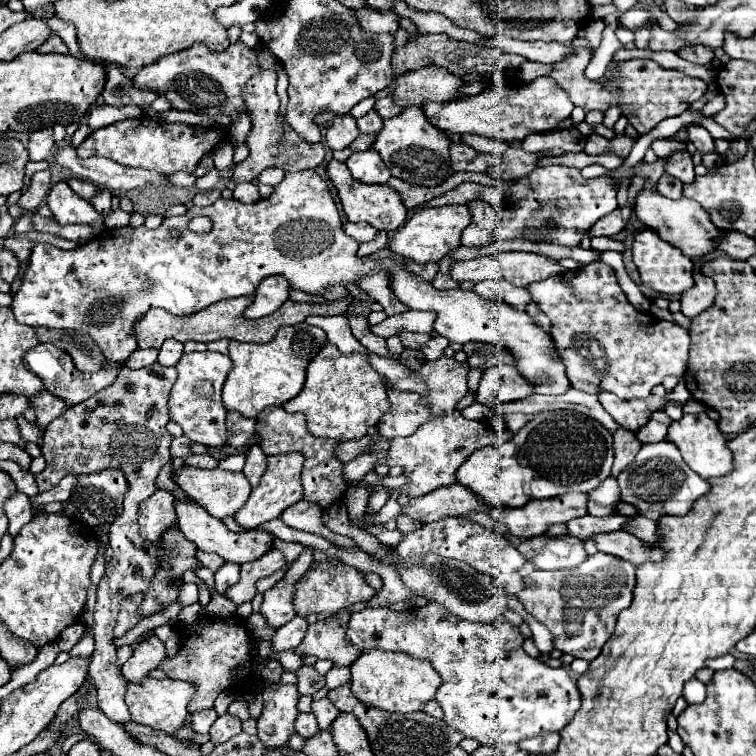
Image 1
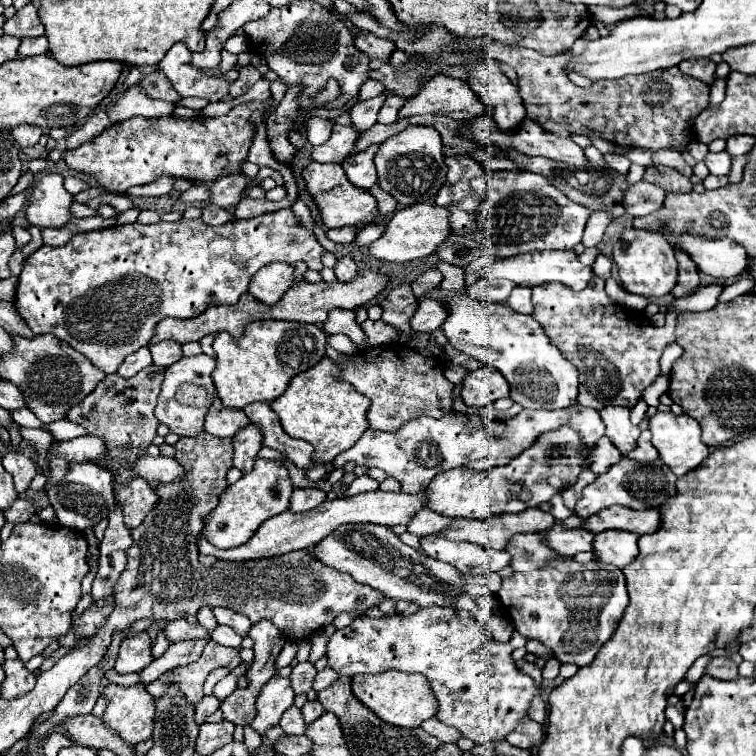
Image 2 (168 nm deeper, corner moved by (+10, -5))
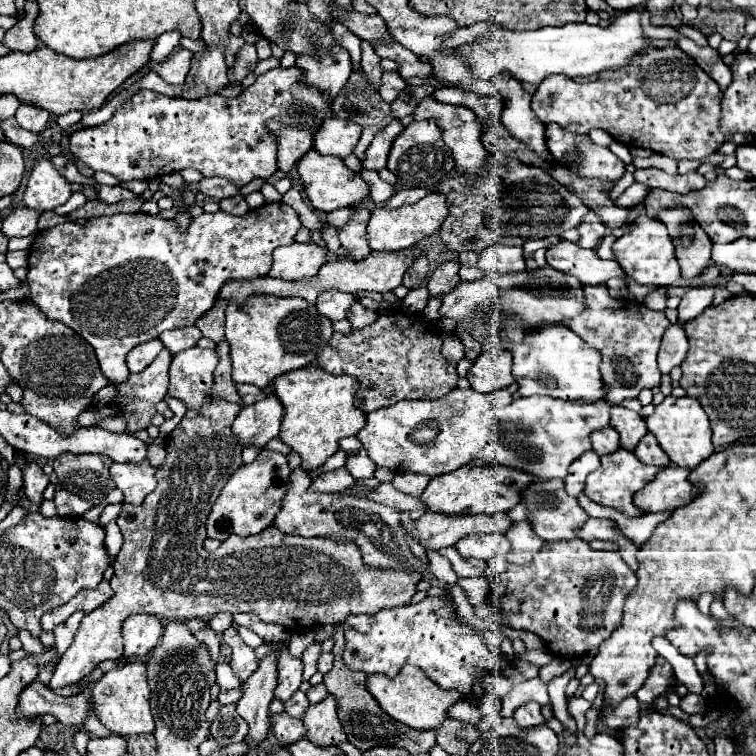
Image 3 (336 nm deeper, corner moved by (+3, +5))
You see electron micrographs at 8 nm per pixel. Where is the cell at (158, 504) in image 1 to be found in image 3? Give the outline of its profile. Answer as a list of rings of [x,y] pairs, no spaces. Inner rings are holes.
[[[142,460],[136,464],[112,462],[110,466],[110,476],[116,488],[124,492],[124,502],[130,502],[130,504],[140,504],[156,488],[154,474],[156,474],[156,468],[148,460]]]

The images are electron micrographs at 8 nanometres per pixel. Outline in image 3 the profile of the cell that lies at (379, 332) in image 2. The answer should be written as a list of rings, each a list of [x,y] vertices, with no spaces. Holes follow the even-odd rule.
[[[354,302],[350,308],[348,308],[348,322],[354,326],[354,328],[364,328],[364,326],[370,326],[374,320],[378,318],[378,314],[374,310],[368,310],[364,308],[360,302]]]

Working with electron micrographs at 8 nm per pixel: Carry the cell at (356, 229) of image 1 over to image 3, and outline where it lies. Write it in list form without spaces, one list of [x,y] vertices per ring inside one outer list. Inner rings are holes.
[[[340,208],[340,210],[328,212],[328,216],[326,216],[326,222],[328,222],[330,226],[342,228],[342,226],[348,222],[348,218],[352,216],[352,212],[354,212],[354,208]]]

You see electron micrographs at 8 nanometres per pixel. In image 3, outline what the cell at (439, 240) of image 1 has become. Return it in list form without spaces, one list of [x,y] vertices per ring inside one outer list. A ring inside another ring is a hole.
[[[432,192],[432,194],[424,196],[422,200],[418,200],[416,204],[400,206],[394,210],[388,210],[386,206],[378,206],[368,220],[370,248],[384,250],[384,252],[406,250],[406,248],[418,244],[422,238],[428,238],[430,234],[434,234],[440,228],[440,224],[446,220],[446,216],[448,216],[448,206],[446,206],[444,194],[440,194],[440,192]]]

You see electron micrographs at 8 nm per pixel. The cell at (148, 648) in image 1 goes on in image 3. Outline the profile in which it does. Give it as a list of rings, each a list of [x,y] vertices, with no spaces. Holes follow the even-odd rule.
[[[136,614],[128,616],[122,624],[122,638],[124,638],[124,654],[130,656],[146,656],[162,636],[160,620],[152,614]]]

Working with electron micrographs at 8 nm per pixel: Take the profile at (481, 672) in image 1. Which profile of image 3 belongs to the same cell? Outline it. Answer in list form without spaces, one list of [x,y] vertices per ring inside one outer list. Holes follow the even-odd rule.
[[[426,596],[418,604],[384,608],[372,616],[350,616],[348,620],[344,620],[344,636],[346,636],[344,664],[358,672],[366,674],[380,672],[394,678],[402,666],[412,664],[422,668],[428,674],[428,678],[432,678],[440,688],[460,690],[468,700],[478,700],[484,694],[508,694],[512,686],[524,682],[522,674],[510,662],[502,662],[488,650],[484,638],[478,632],[474,632],[460,618],[454,618],[454,610],[446,604],[444,598]]]

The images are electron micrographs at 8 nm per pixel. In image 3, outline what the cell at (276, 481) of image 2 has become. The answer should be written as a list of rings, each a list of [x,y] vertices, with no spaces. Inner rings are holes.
[[[260,450],[258,458],[250,464],[242,464],[240,470],[236,470],[228,484],[224,486],[224,492],[220,492],[216,504],[210,510],[210,516],[206,520],[206,534],[208,538],[226,540],[230,534],[236,536],[250,536],[258,534],[264,528],[268,528],[280,508],[280,502],[290,486],[290,466],[284,454],[272,452],[272,450]]]

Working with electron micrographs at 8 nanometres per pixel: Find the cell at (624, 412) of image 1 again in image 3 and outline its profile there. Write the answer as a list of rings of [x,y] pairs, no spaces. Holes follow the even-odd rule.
[[[616,406],[612,408],[612,418],[610,418],[610,424],[618,430],[620,434],[620,446],[626,448],[626,450],[634,450],[636,444],[644,438],[644,434],[648,432],[646,430],[646,422],[644,418],[638,414],[638,412],[632,412],[632,410],[626,410],[622,406]]]

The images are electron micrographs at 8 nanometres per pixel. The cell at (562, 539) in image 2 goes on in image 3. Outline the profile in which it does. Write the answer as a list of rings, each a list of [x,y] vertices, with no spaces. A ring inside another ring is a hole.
[[[546,480],[546,482],[532,482],[524,488],[522,502],[528,508],[528,522],[532,524],[532,530],[536,532],[538,538],[546,542],[556,542],[556,540],[570,540],[576,538],[574,530],[584,524],[590,516],[580,508],[578,500],[568,496],[564,490],[562,480]]]

